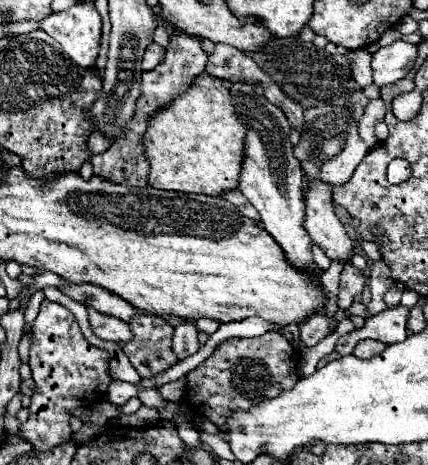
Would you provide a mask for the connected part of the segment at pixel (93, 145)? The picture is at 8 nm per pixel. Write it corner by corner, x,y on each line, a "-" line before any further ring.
93,132
93,134
89,136
89,140
87,140
87,150
91,152
91,156
93,156
93,154
99,154
99,152
103,152
103,150
107,150
109,146
111,146
111,142
105,140
105,136
101,136
99,132

